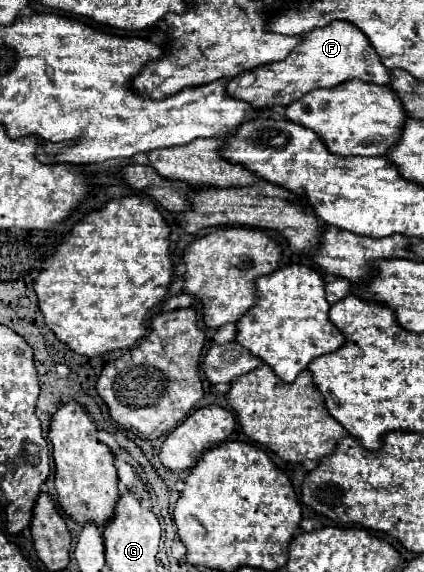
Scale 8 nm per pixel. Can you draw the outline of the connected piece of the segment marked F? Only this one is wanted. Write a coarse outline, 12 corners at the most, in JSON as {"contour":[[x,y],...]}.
{"contour":[[335,20],[285,60],[239,74],[231,98],[257,110],[353,78],[387,84],[367,36]]}

